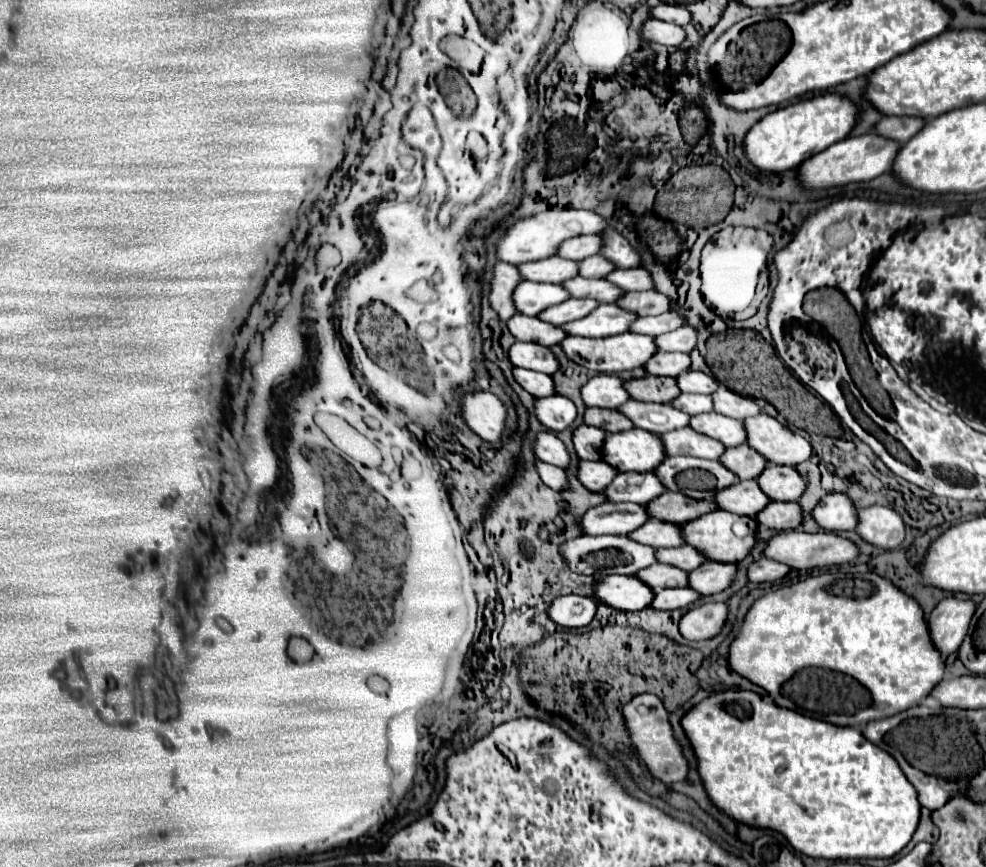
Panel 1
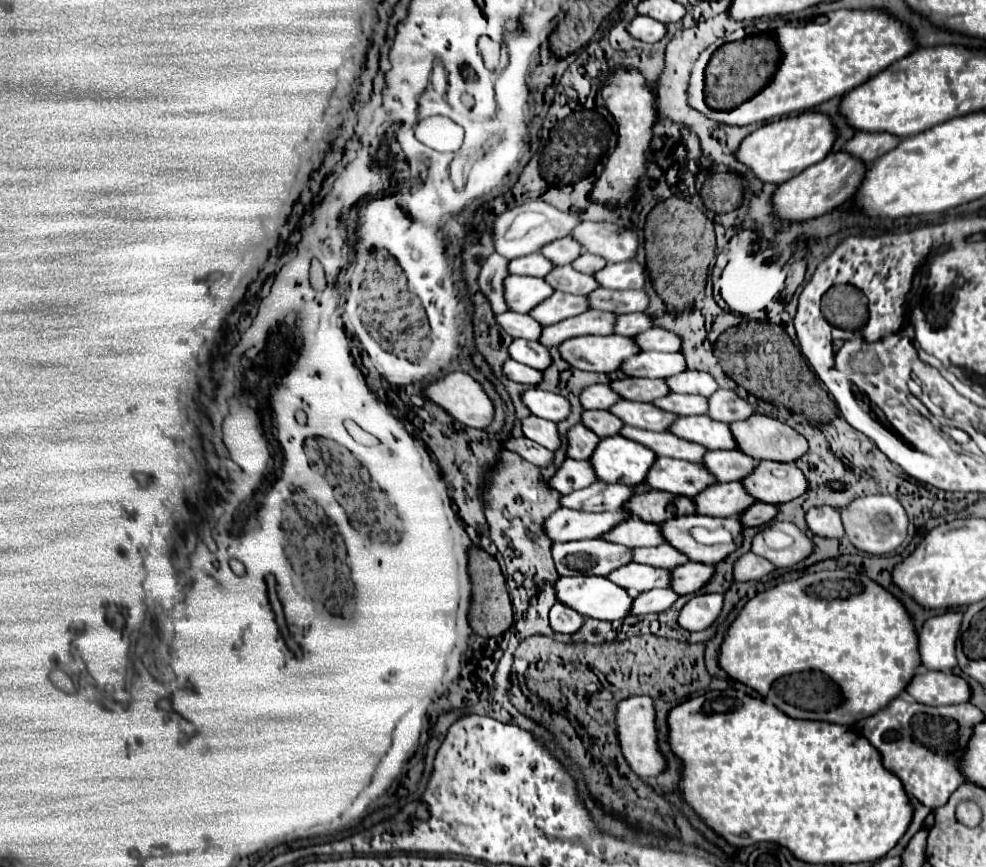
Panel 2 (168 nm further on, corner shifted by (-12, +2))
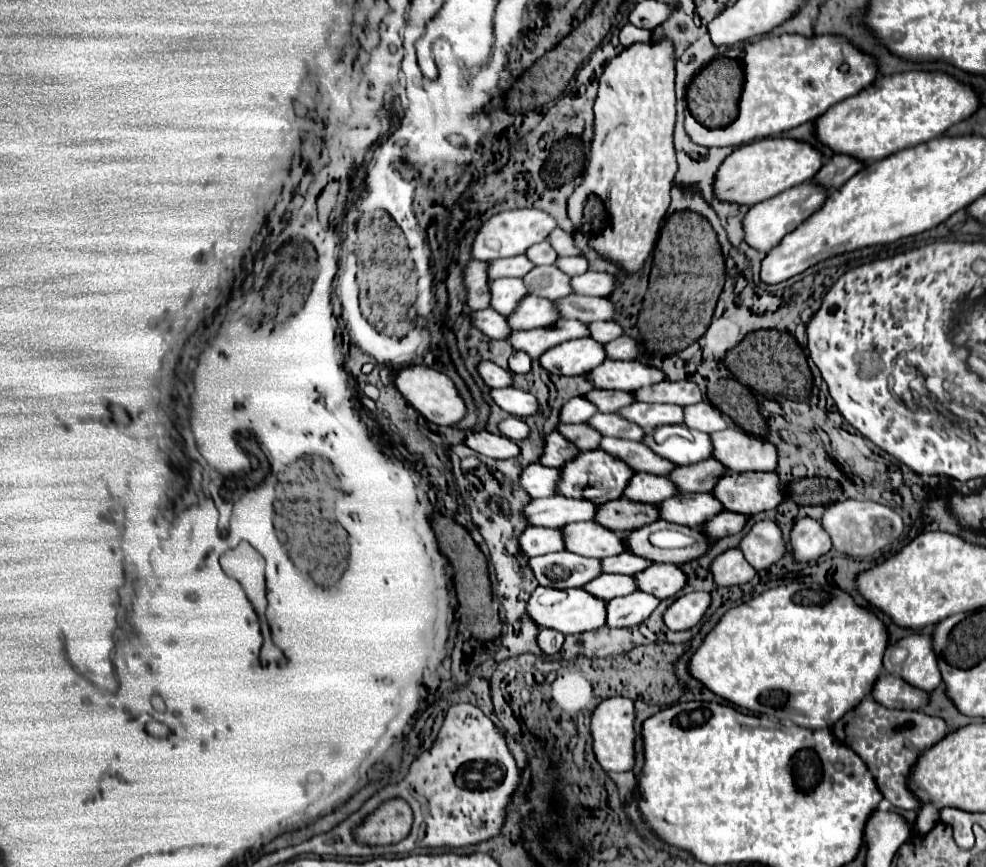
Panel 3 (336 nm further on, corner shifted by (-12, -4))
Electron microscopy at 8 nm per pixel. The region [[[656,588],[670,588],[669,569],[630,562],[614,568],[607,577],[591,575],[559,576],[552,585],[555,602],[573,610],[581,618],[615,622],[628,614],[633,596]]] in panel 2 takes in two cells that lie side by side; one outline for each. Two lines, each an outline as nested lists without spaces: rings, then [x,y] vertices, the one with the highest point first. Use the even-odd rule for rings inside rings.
[[[630,562],[623,567],[614,568],[606,579],[614,586],[622,587],[630,596],[656,588],[670,588],[669,569],[650,567]]]
[[[573,575],[559,576],[552,585],[555,602],[573,610],[581,618],[596,619],[599,621],[615,622],[624,619],[628,614],[633,596],[630,596],[622,587],[614,586],[614,583],[602,576]]]

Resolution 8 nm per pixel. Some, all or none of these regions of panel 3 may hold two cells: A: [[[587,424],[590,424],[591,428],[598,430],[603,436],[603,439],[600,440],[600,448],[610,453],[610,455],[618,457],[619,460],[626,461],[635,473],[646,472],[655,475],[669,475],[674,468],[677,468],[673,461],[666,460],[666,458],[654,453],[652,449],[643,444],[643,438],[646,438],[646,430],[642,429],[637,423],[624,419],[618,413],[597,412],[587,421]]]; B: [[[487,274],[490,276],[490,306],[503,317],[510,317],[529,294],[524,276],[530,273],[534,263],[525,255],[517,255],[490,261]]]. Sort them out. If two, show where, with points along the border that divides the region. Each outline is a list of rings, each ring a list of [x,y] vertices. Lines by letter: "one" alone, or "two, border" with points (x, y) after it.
A: two, border (603, 437), (606, 435), (617, 436), (623, 439), (642, 441)
B: two, border (522, 278), (500, 277), (491, 280)

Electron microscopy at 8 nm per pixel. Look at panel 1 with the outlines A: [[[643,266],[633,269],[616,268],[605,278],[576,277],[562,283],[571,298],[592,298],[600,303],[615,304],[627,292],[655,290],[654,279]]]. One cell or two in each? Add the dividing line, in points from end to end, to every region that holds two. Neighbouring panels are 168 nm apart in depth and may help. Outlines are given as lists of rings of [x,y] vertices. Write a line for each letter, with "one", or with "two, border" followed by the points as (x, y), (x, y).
A: two, border (604, 278), (613, 281), (626, 292)

